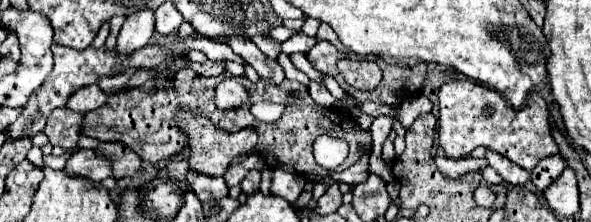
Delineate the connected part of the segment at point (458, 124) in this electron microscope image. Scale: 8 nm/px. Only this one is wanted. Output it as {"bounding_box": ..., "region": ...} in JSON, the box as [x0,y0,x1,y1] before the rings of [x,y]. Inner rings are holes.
{"bounding_box":[438,79,558,171],"region":[[[454,79],[440,87],[440,127],[438,139],[446,157],[462,159],[468,157],[478,145],[484,145],[516,165],[532,171],[544,157],[558,153],[558,145],[552,137],[548,105],[540,97],[530,97],[528,107],[512,109],[508,101],[480,83],[470,79]]]}

